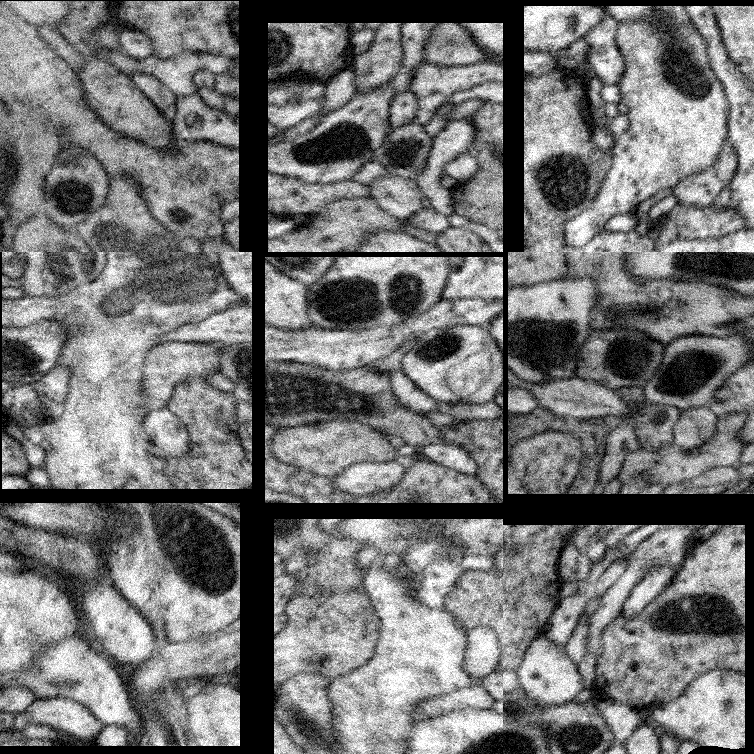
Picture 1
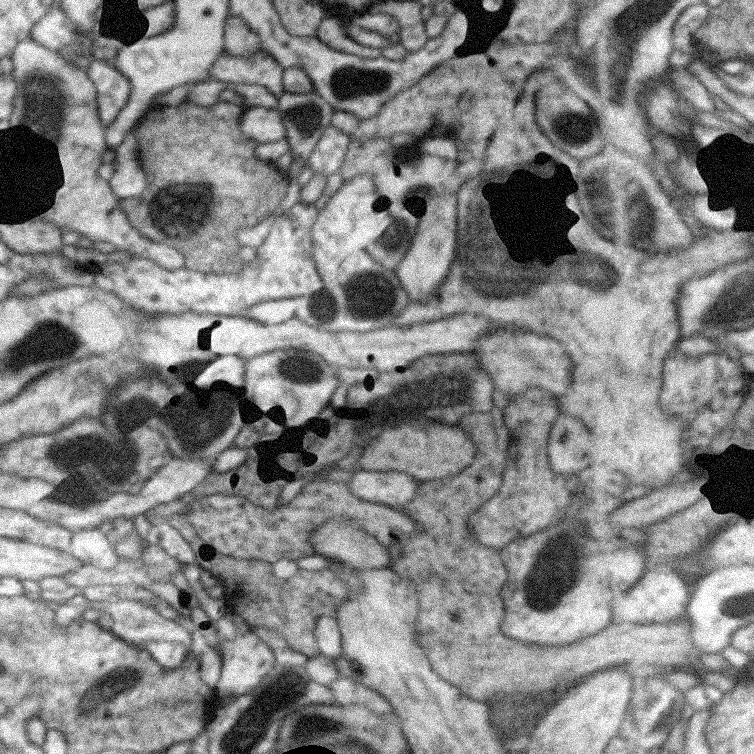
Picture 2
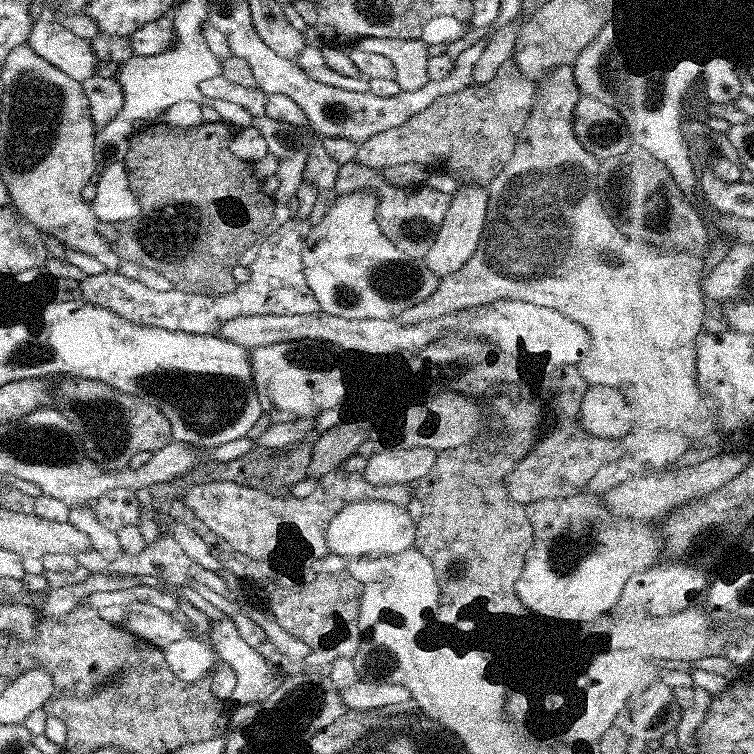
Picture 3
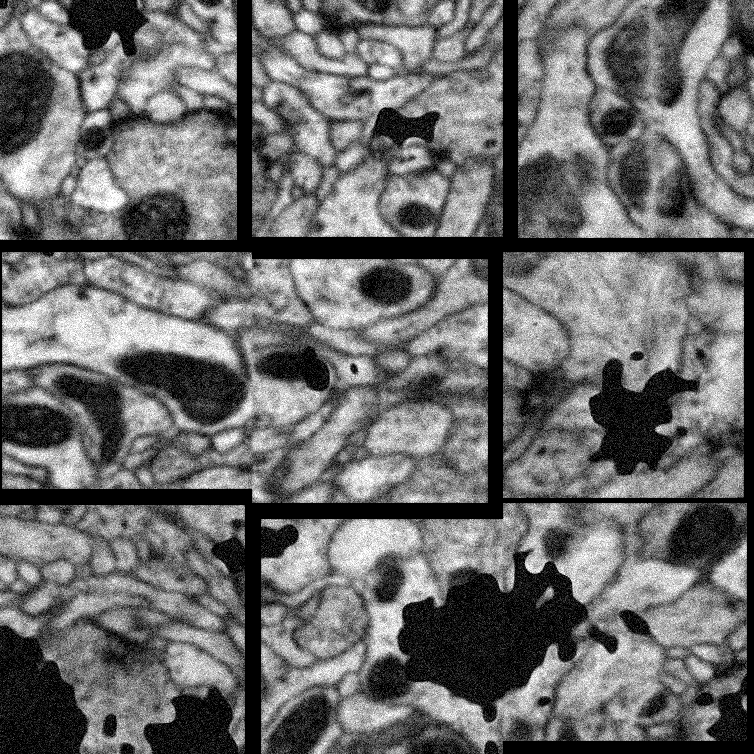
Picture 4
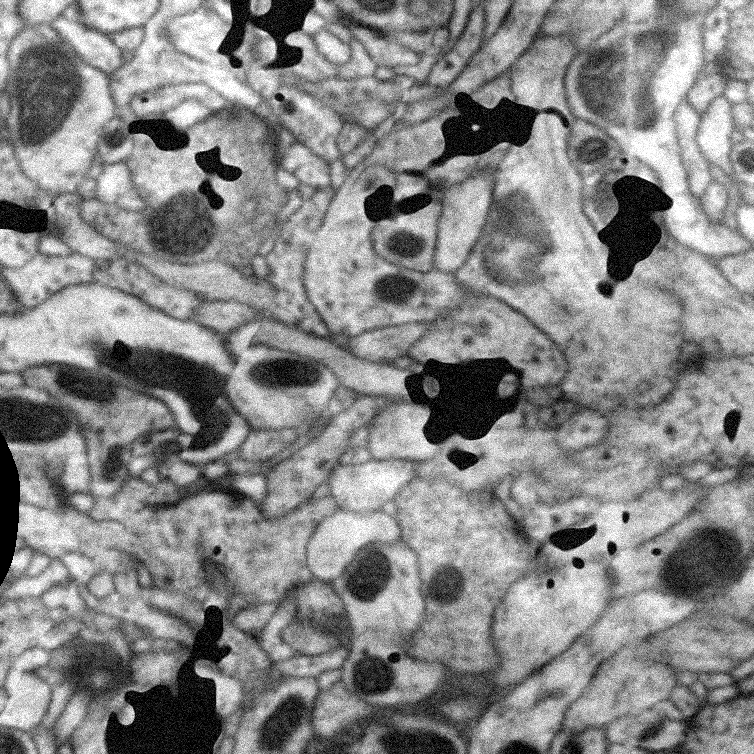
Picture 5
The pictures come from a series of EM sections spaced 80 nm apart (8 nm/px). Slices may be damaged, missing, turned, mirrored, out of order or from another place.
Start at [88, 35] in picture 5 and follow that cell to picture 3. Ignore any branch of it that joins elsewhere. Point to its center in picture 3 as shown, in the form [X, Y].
[73, 57]

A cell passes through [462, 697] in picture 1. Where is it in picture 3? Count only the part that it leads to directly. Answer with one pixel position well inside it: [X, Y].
[360, 697]

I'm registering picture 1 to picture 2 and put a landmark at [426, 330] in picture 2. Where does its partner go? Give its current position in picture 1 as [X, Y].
[291, 341]

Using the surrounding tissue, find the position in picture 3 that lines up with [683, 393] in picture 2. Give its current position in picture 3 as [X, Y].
[722, 362]

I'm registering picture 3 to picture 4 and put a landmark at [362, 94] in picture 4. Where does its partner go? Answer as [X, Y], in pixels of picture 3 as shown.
[362, 109]

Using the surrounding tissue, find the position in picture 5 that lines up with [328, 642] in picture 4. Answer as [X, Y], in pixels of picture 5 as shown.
[311, 640]

